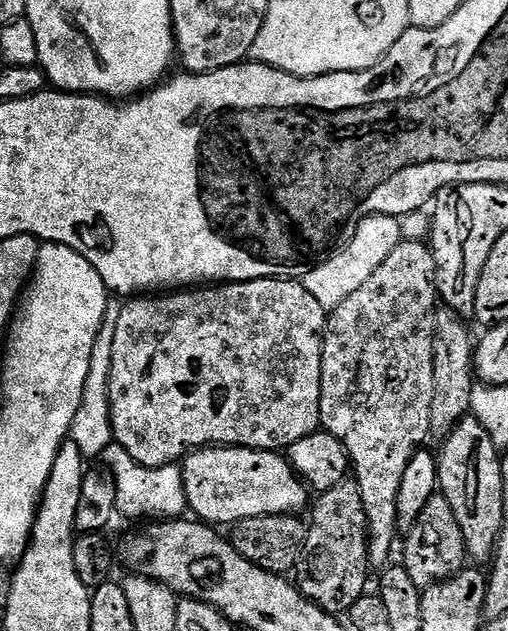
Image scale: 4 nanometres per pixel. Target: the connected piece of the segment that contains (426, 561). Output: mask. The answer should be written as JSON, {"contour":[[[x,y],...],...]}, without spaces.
{"contour":[[[435,495],[423,507],[419,519],[407,531],[409,537],[405,541],[405,560],[403,566],[411,575],[417,588],[422,591],[439,581],[446,581],[455,573],[460,573],[467,565],[465,540],[459,527],[459,519],[455,519],[455,511],[451,511],[451,503],[440,495]]]}

